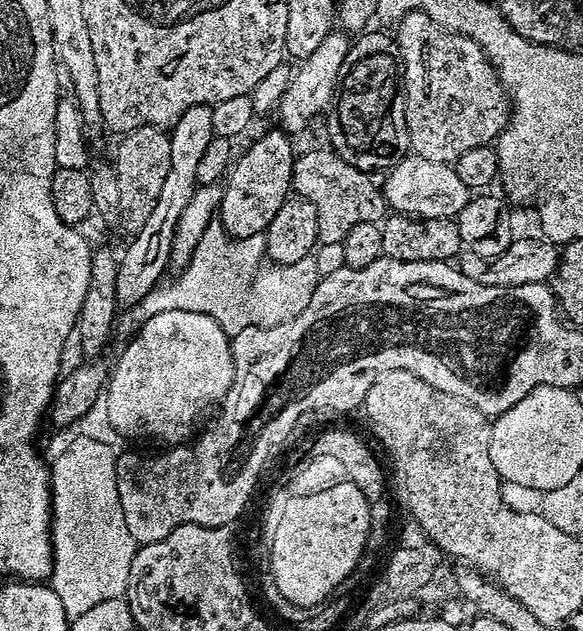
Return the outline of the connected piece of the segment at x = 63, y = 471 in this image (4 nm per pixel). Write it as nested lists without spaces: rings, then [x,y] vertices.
[[[60,429],[55,433],[52,444],[49,445],[48,451],[52,454],[52,463],[50,459],[50,482],[52,485],[52,574],[50,576],[50,586],[56,590],[61,597],[68,595],[92,595],[92,603],[101,603],[103,599],[120,597],[125,594],[132,556],[136,553],[138,546],[137,540],[132,538],[130,529],[126,529],[126,521],[122,513],[122,505],[118,501],[118,485],[116,484],[116,460],[117,456],[112,455],[112,451],[100,439],[95,439],[92,435],[83,435],[76,429]]]

